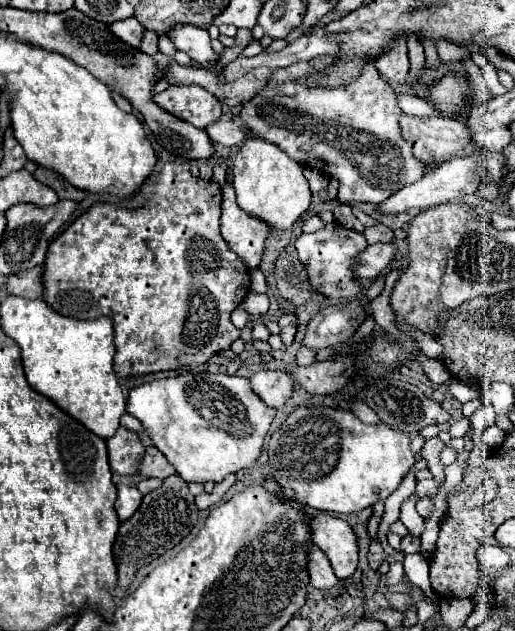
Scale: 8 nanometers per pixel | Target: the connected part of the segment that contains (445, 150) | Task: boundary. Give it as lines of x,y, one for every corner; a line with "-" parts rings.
404,114
400,122
404,138
414,146
414,156
424,164
456,158
468,140
466,124
452,118
436,116
424,120

